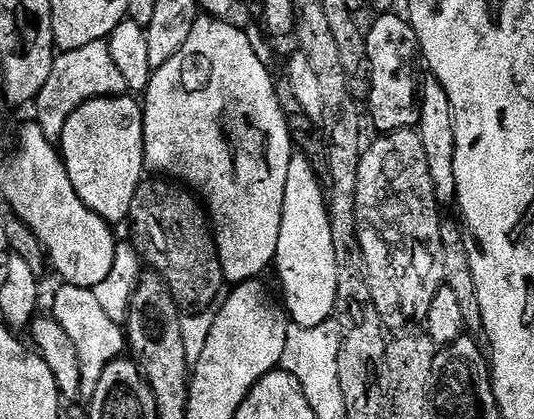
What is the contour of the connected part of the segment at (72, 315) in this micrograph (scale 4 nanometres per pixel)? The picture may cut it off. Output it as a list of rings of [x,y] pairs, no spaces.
[[[66,283],[60,286],[51,301],[50,312],[65,331],[65,335],[73,339],[73,347],[77,347],[77,359],[81,363],[79,396],[90,399],[93,391],[97,391],[97,383],[101,383],[101,374],[105,371],[105,367],[109,367],[109,363],[118,361],[124,356],[127,349],[125,329],[122,324],[109,319],[108,313],[100,306],[93,289]]]

